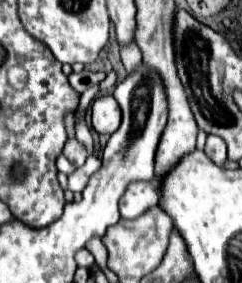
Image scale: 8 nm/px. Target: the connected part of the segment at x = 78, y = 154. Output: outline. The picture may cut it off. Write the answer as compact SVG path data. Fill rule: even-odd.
M67 140L65 148L63 148L63 154L67 156L67 160L69 160L75 168L81 168L81 166L85 164L85 158L87 158L85 148L83 148L77 140Z

